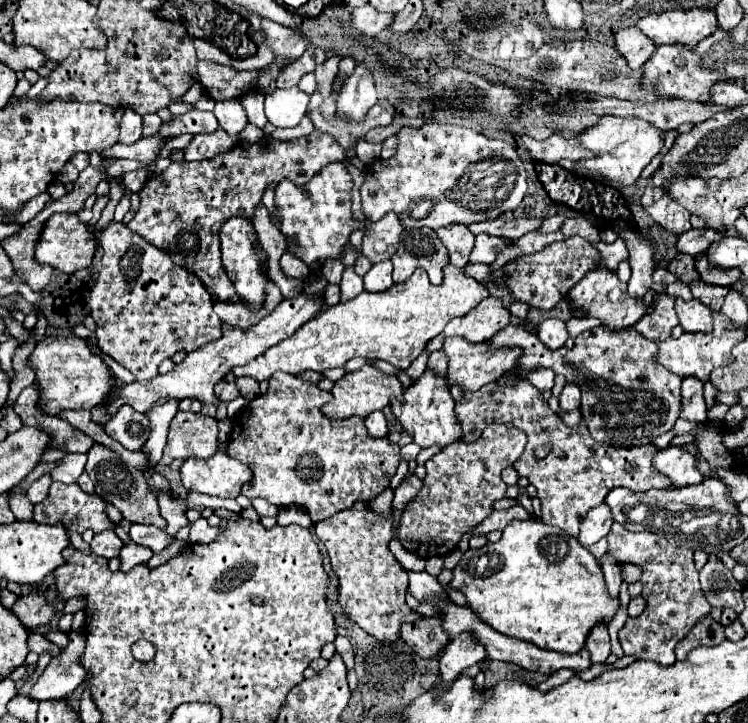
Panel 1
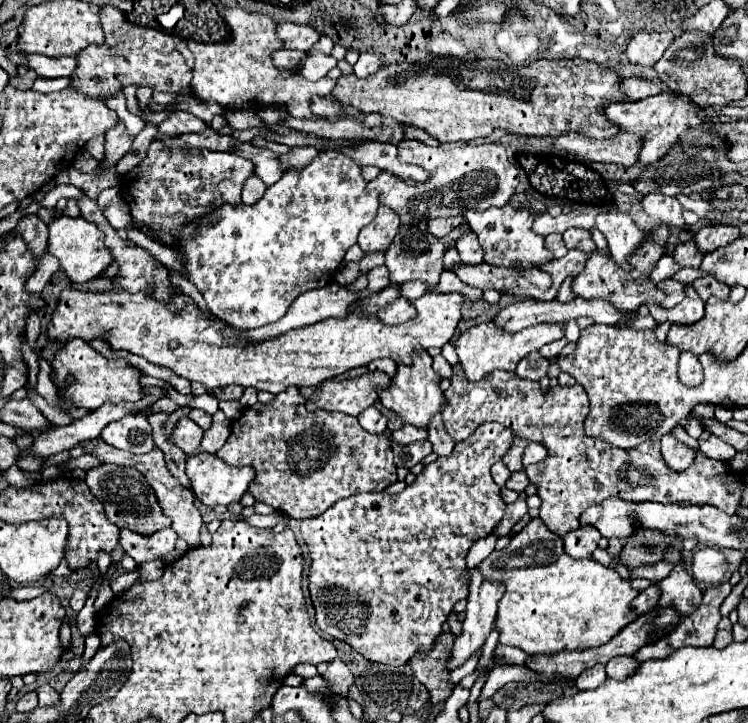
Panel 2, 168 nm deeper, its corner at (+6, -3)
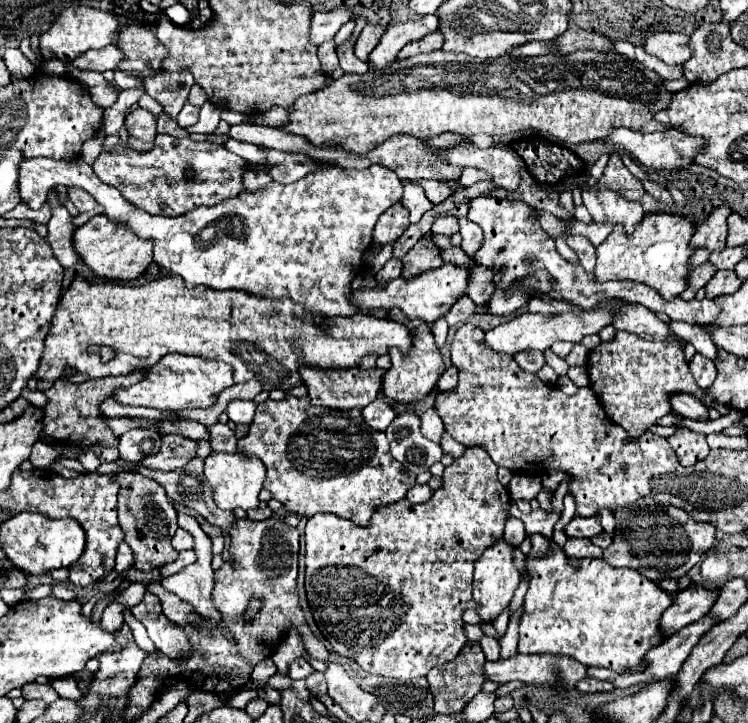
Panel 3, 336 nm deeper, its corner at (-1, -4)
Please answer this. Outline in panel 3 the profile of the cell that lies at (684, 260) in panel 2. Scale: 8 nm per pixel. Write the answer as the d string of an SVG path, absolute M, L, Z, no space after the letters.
M722 204L712 210L712 214L696 228L692 236L694 248L708 248L708 250L720 250L726 246L726 218L732 214L732 208Z

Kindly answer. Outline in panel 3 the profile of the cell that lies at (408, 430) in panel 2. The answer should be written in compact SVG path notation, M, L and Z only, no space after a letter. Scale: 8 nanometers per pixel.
M430 408L422 414L422 434L432 442L440 442L442 434L444 434L442 420L434 408Z

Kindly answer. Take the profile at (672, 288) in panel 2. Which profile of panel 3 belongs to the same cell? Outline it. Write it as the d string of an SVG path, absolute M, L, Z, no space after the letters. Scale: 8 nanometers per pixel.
M704 262L704 264L700 264L700 266L692 272L692 276L690 276L690 284L688 284L688 288L680 294L680 298L684 298L684 300L694 298L696 292L698 292L700 288L704 288L704 286L708 284L708 280L716 274L716 270L718 270L718 268L716 268L712 262Z

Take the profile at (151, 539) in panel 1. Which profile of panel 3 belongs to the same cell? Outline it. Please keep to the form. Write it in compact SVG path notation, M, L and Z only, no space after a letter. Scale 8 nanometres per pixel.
M178 528L178 532L176 532L174 538L172 538L172 546L174 546L178 552L180 552L180 550L192 550L192 548L194 548L194 540L192 540L190 532Z

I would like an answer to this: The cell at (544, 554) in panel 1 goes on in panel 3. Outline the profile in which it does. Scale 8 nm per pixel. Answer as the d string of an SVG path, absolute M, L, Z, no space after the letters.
M532 534L532 552L526 558L528 564L528 574L532 576L530 580L530 588L524 600L524 614L520 620L520 640L518 640L518 652L520 654L560 654L560 656L570 656L574 660L578 660L584 666L604 666L604 668L612 668L614 672L626 672L626 670L644 670L646 668L646 652L658 644L664 642L664 634L660 632L660 616L662 612L672 604L672 596L668 592L664 592L658 584L654 584L652 580L648 580L646 576L642 576L640 572L632 570L632 568L612 568L608 562L604 560L580 560L580 568L572 568L570 560L566 558L564 550L554 542L548 540L540 534Z

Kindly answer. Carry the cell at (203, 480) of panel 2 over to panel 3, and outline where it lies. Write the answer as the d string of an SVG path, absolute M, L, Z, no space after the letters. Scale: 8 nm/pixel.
M212 452L204 460L204 474L206 474L206 478L208 478L208 482L214 490L214 502L218 504L218 508L222 508L222 510L234 510L234 508L252 510L252 508L258 508L258 504L260 504L258 494L260 494L264 478L266 478L266 468L260 460L248 458L240 452L236 452L236 454Z

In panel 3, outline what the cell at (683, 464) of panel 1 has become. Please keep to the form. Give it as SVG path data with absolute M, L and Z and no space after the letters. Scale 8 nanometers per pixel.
M678 428L670 438L668 438L670 446L674 448L678 462L682 466L692 466L700 460L704 460L710 452L708 442L706 442L706 434L694 432L690 428Z

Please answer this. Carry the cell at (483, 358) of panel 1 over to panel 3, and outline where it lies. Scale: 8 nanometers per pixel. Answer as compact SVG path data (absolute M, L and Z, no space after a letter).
M604 306L600 310L592 308L588 312L564 312L556 316L548 314L520 314L514 320L496 326L494 330L486 332L486 344L496 350L496 352L506 352L508 356L522 352L522 350L548 350L554 342L558 340L568 340L568 342L580 342L584 336L598 334L602 328L610 326L614 322L614 312L610 306Z

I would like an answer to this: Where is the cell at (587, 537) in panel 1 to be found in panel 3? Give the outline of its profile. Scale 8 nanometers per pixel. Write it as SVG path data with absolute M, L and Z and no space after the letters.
M568 538L564 546L564 554L568 556L568 560L602 558L602 548L594 546L588 538Z

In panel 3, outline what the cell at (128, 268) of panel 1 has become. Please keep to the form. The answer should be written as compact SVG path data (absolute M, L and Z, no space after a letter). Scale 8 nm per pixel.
M68 188L68 198L72 200L72 204L80 210L80 212L88 212L94 208L96 200L82 188Z

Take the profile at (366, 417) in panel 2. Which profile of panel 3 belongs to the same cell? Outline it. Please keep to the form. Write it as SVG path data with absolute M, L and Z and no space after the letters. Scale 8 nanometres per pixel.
M376 398L372 404L368 404L364 410L362 410L362 416L366 420L368 426L372 426L374 430L386 430L390 426L390 422L394 420L396 412L392 410L392 406L382 400L382 398Z

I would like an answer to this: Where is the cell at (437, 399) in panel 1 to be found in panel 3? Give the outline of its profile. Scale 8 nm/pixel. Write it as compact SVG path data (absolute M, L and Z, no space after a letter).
M396 312L396 316L392 316L394 322L406 324L408 330L414 334L412 338L412 348L410 352L404 356L398 348L390 348L390 358L392 358L392 366L390 370L386 370L384 380L382 380L382 392L398 402L414 402L414 400L422 400L424 396L428 396L432 392L432 388L436 386L438 378L444 372L444 364L442 364L442 356L436 348L434 336L430 332L430 326L424 324L422 320L404 320L404 316L400 316L400 312Z

